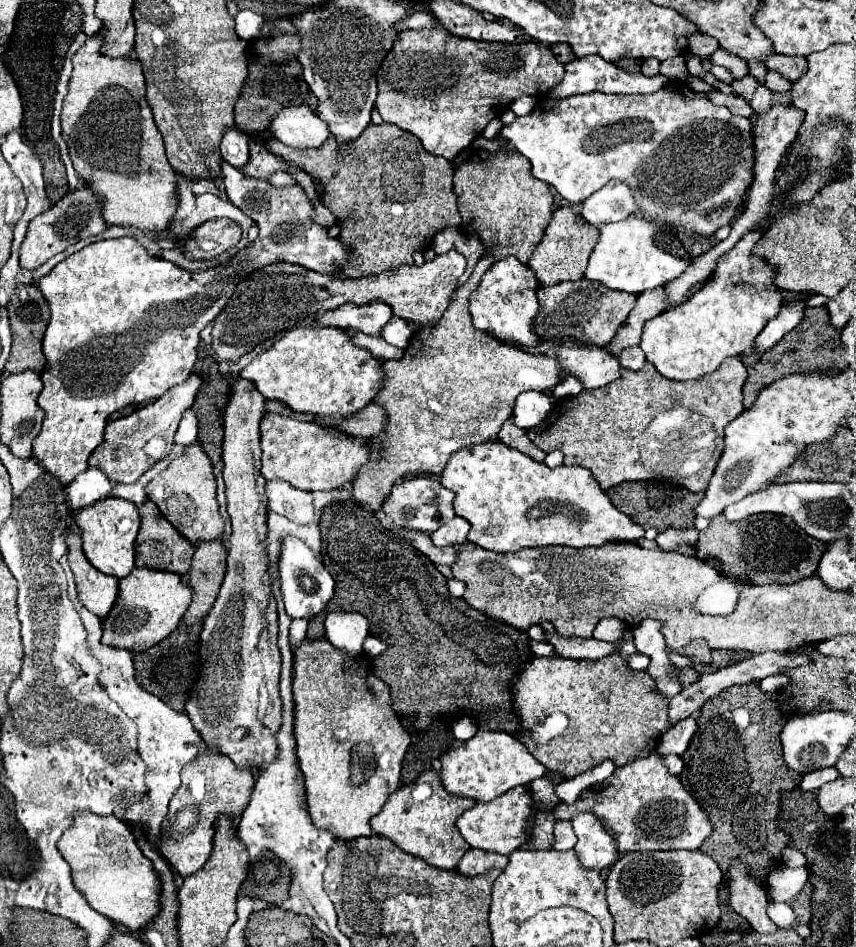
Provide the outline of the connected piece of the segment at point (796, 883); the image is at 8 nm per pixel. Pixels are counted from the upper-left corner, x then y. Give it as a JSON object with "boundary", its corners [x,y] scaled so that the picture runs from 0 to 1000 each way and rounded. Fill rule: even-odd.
{"boundary":[[[915,917],[896,923],[896,942],[903,952],[922,952],[943,931],[943,917]]]}

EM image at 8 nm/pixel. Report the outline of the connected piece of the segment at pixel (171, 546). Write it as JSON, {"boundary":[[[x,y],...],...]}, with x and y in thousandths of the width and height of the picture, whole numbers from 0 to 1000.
{"boundary":[[[172,528],[169,532],[162,534],[162,543],[165,543],[165,558],[160,564],[160,572],[158,572],[158,596],[160,598],[169,598],[169,600],[179,600],[179,602],[190,602],[190,604],[202,604],[214,608],[221,598],[223,598],[223,587],[225,587],[225,574],[221,570],[216,570],[186,541],[186,536]]]}

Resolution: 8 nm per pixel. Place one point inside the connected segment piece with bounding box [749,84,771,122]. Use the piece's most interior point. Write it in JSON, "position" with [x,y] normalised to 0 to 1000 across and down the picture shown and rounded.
{"position":[889,106]}

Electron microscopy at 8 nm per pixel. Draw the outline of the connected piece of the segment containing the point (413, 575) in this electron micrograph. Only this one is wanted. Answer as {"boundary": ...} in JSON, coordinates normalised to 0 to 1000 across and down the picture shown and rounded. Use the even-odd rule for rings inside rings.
{"boundary":[[[412,528],[380,534],[373,555],[375,589],[391,612],[391,629],[384,634],[382,642],[361,657],[359,674],[368,676],[379,672],[379,655],[387,644],[422,646],[431,655],[433,669],[454,682],[436,697],[436,707],[450,718],[450,722],[454,722],[461,752],[466,756],[482,756],[485,770],[496,771],[509,756],[548,756],[555,760],[560,771],[602,775],[609,762],[599,752],[597,718],[609,703],[623,695],[616,680],[616,669],[567,650],[564,646],[550,642],[541,631],[529,631],[522,623],[522,612],[499,587],[494,587],[471,566],[447,558],[436,541],[429,541],[429,536],[415,532]]]}

